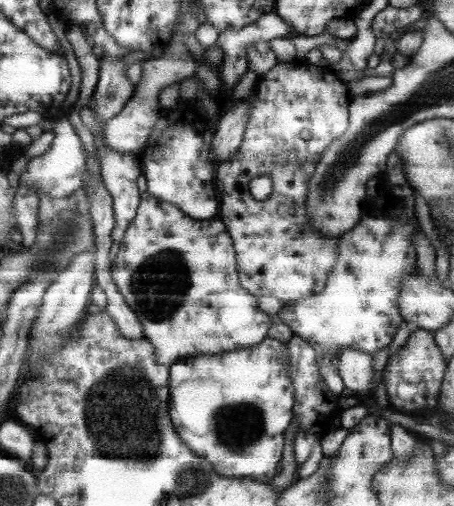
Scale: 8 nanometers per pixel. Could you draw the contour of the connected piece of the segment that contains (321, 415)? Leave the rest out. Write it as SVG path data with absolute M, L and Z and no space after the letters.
M295 336L287 343L287 347L289 347L289 357L291 357L288 368L291 370L292 381L296 387L296 405L293 407L294 421L299 424L294 436L293 450L295 460L300 466L311 458L317 440L320 441L327 431L335 429L334 422L344 411L339 406L343 396L329 390L328 384L321 376L317 352L311 347L310 342Z

